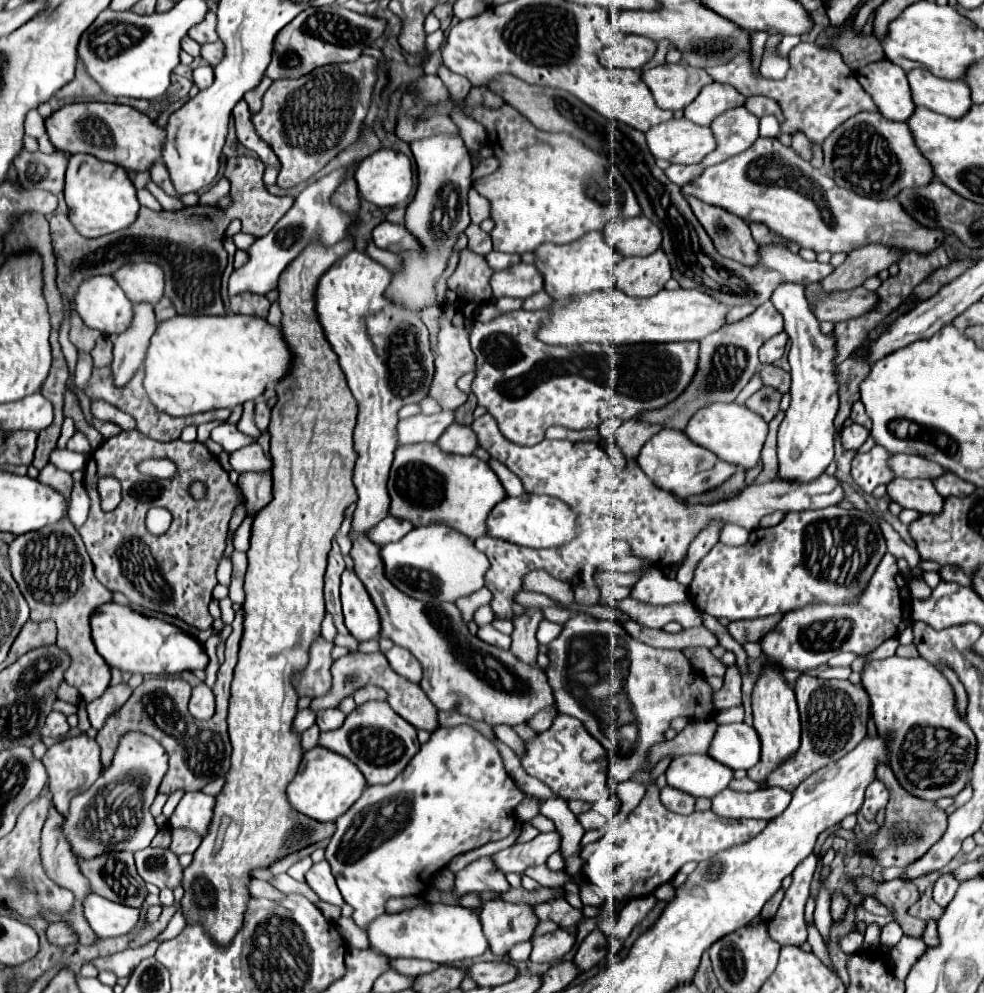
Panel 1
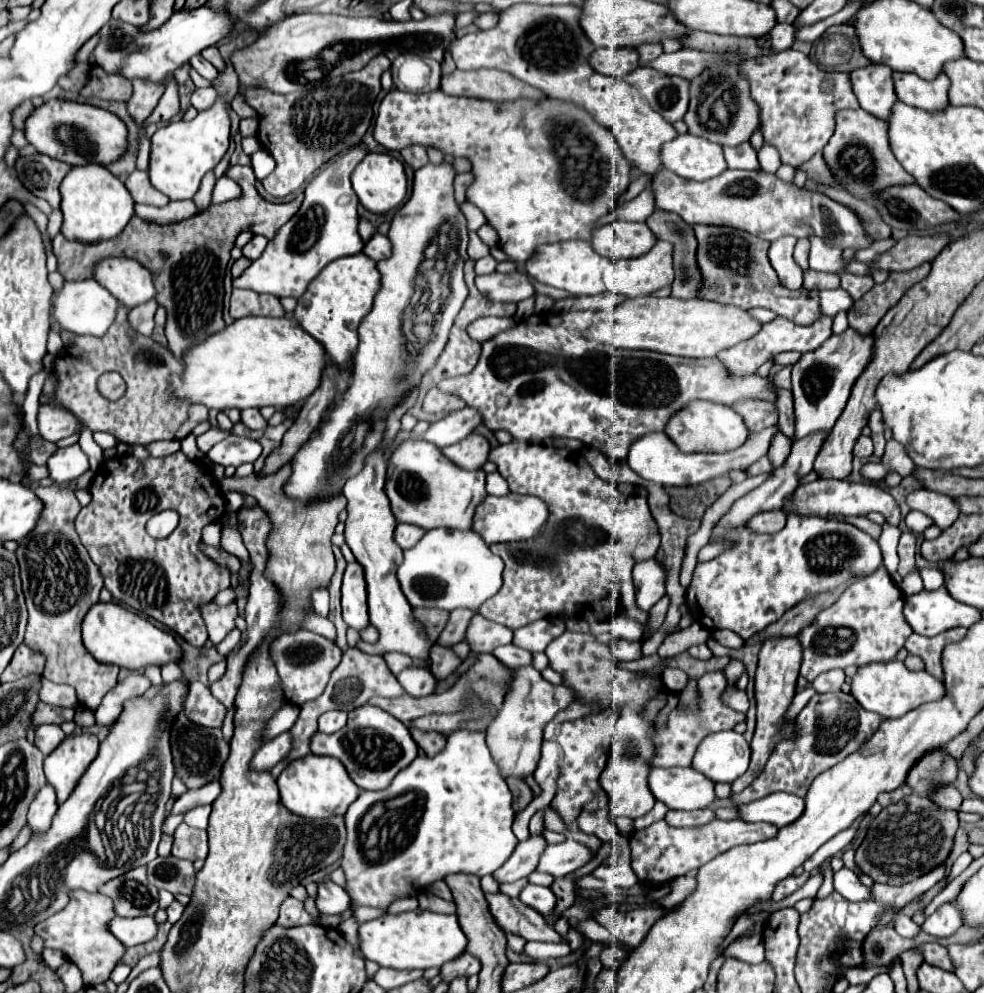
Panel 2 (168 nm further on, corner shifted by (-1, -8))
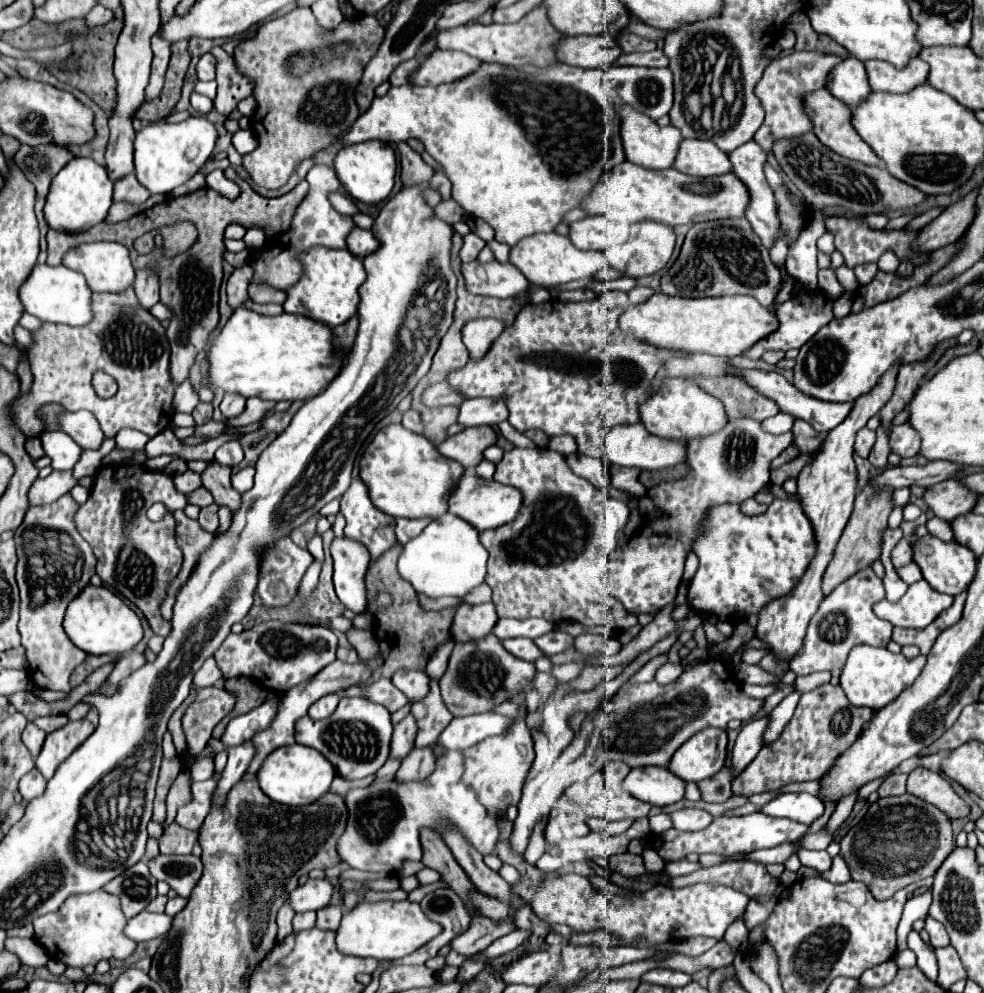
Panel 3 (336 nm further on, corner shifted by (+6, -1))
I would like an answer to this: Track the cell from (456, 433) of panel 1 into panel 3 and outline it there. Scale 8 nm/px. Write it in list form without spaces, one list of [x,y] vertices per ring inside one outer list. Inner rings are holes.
[[[490,426],[466,428],[456,436],[448,436],[438,452],[446,458],[460,462],[464,468],[474,468],[484,460],[484,450],[496,444],[496,432]]]

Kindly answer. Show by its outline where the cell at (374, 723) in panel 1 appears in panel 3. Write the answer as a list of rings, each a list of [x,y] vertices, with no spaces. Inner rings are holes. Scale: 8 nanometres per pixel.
[[[342,698],[330,718],[312,720],[310,716],[304,716],[300,722],[296,722],[296,742],[316,748],[320,754],[324,754],[326,760],[346,780],[374,774],[388,760],[390,738],[390,712],[382,704],[370,702],[366,698]]]

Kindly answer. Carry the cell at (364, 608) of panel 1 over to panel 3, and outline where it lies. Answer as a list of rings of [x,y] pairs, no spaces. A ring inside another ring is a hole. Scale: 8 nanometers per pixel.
[[[342,536],[332,540],[330,554],[334,560],[334,588],[340,602],[356,614],[362,614],[368,606],[364,586],[364,574],[370,564],[368,550],[360,542]]]

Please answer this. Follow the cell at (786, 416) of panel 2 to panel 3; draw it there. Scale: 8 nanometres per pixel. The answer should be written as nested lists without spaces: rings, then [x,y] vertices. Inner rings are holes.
[[[796,420],[792,432],[796,436],[794,444],[800,446],[802,454],[812,454],[814,450],[820,450],[820,446],[824,444],[824,440],[828,436],[828,432],[820,434],[820,432],[812,430],[812,426],[808,426],[808,422],[804,422],[804,420]]]

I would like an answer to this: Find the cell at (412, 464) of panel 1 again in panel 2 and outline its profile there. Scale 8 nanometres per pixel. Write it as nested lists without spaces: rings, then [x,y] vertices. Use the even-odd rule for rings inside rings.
[[[403,441],[391,455],[387,467],[387,497],[399,523],[411,523],[421,529],[457,529],[467,531],[473,525],[475,509],[485,501],[485,471],[467,471],[451,463],[439,447],[427,441]]]

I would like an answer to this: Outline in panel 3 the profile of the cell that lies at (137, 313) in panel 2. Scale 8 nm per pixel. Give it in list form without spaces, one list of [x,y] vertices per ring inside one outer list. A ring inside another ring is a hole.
[[[148,268],[136,270],[134,290],[136,290],[140,306],[152,308],[158,302],[158,288],[160,288],[160,282],[158,282],[156,274],[152,274],[152,270],[148,270]]]

